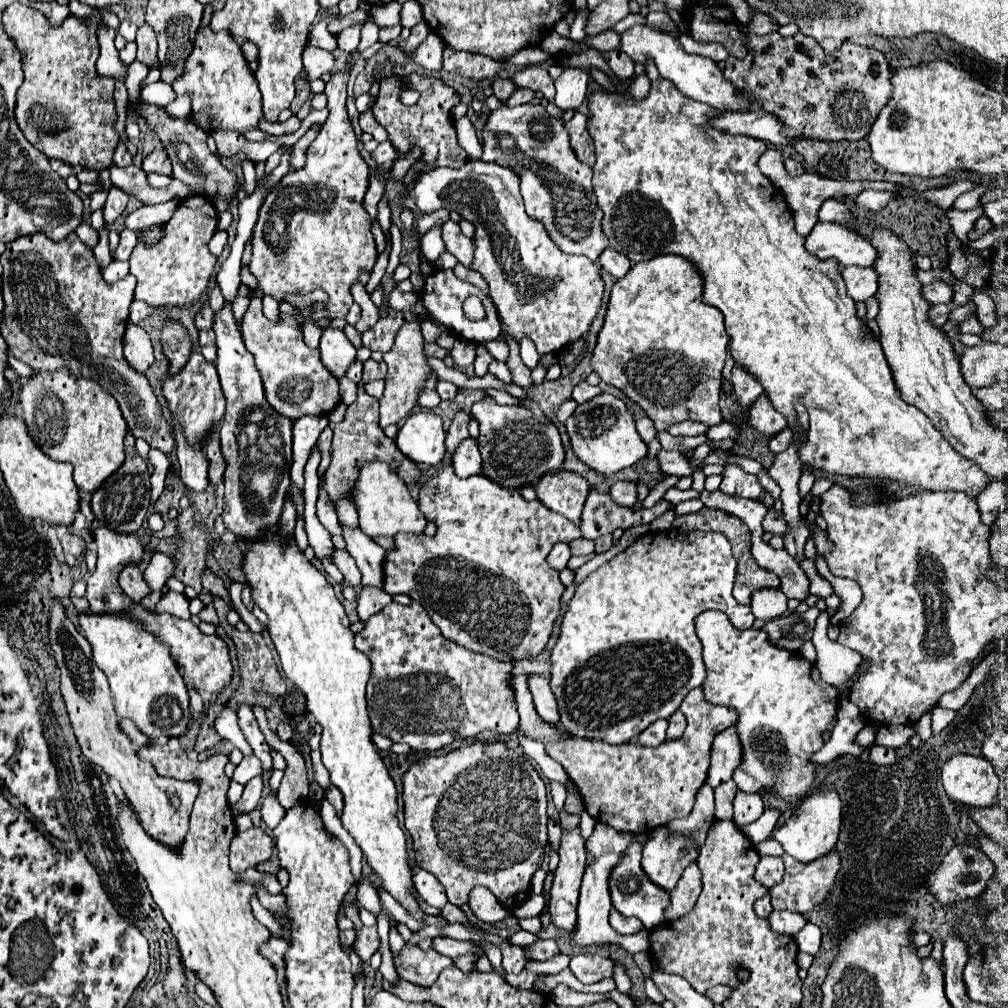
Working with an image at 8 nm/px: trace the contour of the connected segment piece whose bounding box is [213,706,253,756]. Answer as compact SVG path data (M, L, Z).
M225 706L225 708L221 710L221 714L215 718L213 728L215 728L215 732L217 732L223 740L229 740L235 748L239 748L239 750L243 752L243 756L253 754L251 746L247 746L247 740L243 738L243 732L239 730L235 712L229 712L229 706Z

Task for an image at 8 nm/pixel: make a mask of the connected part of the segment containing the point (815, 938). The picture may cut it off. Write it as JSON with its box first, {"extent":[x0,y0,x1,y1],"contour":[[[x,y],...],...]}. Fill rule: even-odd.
{"extent":[795,922,821,954],"contour":[[[807,922],[803,926],[803,930],[795,936],[795,940],[799,944],[799,950],[809,952],[809,954],[817,954],[819,944],[821,944],[821,930],[819,930],[819,926]]]}

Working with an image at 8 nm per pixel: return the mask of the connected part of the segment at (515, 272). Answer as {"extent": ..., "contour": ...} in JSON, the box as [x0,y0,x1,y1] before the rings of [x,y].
{"extent":[413,160,605,354],"contour":[[[467,160],[467,164],[459,170],[439,168],[423,174],[423,178],[419,178],[419,182],[413,186],[413,196],[421,212],[447,208],[449,212],[459,212],[463,220],[469,220],[475,226],[475,252],[469,268],[477,270],[489,286],[489,296],[499,312],[501,322],[499,340],[507,340],[507,336],[511,336],[513,340],[521,342],[521,338],[527,336],[535,342],[539,354],[557,354],[589,330],[599,312],[605,288],[599,268],[585,256],[561,252],[545,232],[543,224],[525,214],[523,198],[519,194],[519,178],[513,170],[481,160]]]}

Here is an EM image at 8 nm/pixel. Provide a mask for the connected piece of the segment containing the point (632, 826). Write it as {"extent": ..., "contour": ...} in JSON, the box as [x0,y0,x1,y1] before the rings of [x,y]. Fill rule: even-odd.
{"extent":[545,688,737,834],"contour":[[[701,688],[687,694],[681,702],[681,712],[687,718],[683,736],[673,742],[663,742],[657,748],[641,746],[637,742],[611,746],[599,740],[565,736],[559,742],[545,742],[545,750],[565,768],[583,796],[585,810],[597,822],[619,832],[643,834],[669,820],[685,818],[691,812],[695,794],[707,780],[713,738],[737,722],[737,712],[733,708],[709,704],[703,698]]]}

